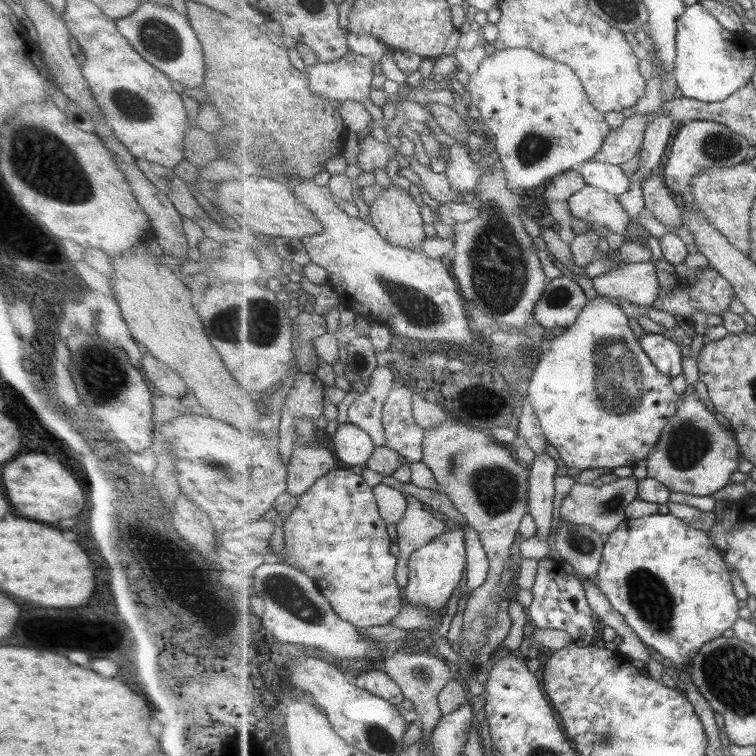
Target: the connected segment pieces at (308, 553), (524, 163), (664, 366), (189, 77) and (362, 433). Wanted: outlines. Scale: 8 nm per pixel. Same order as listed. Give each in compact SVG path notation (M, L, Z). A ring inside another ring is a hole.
M348 467L335 469L319 478L295 503L295 510L283 523L287 540L284 561L313 578L343 620L351 621L358 629L388 625L404 607L403 596L397 580L398 558L391 554L387 521L379 516L373 487Z
M530 48L495 50L485 56L478 70L470 75L468 93L477 121L494 139L507 173L507 188L514 194L516 188L541 186L571 167L578 170L583 164L594 160L607 133L611 131L609 124L606 124L606 115L591 103L575 69Z
M657 333L642 334L640 342L645 353L664 376L673 380L677 376L683 375L682 363L685 358L681 356L679 344L675 344L673 340L666 338L663 334Z
M143 2L130 16L115 20L115 27L139 56L167 74L169 80L177 80L185 88L199 88L203 84L203 51L199 40L186 16L176 12L171 5Z
M348 422L338 426L338 432L332 436L332 440L338 460L347 466L365 467L377 447L366 430Z

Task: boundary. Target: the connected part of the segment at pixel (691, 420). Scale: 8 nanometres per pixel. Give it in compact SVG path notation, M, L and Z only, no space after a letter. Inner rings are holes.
M695 393L684 398L670 424L663 430L657 448L647 458L649 477L659 480L671 492L698 497L709 496L731 483L733 472L739 470L741 447L734 432L729 432L717 416Z

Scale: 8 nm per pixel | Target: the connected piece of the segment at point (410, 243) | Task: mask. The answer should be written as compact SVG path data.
M389 183L369 206L368 219L393 245L419 250L427 237L421 206L409 191Z

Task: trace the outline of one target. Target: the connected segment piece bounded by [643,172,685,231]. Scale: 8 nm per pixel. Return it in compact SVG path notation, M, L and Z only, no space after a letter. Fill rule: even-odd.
M658 172L645 177L643 188L647 213L665 225L667 230L675 231L685 223L679 197L671 196L671 189Z

